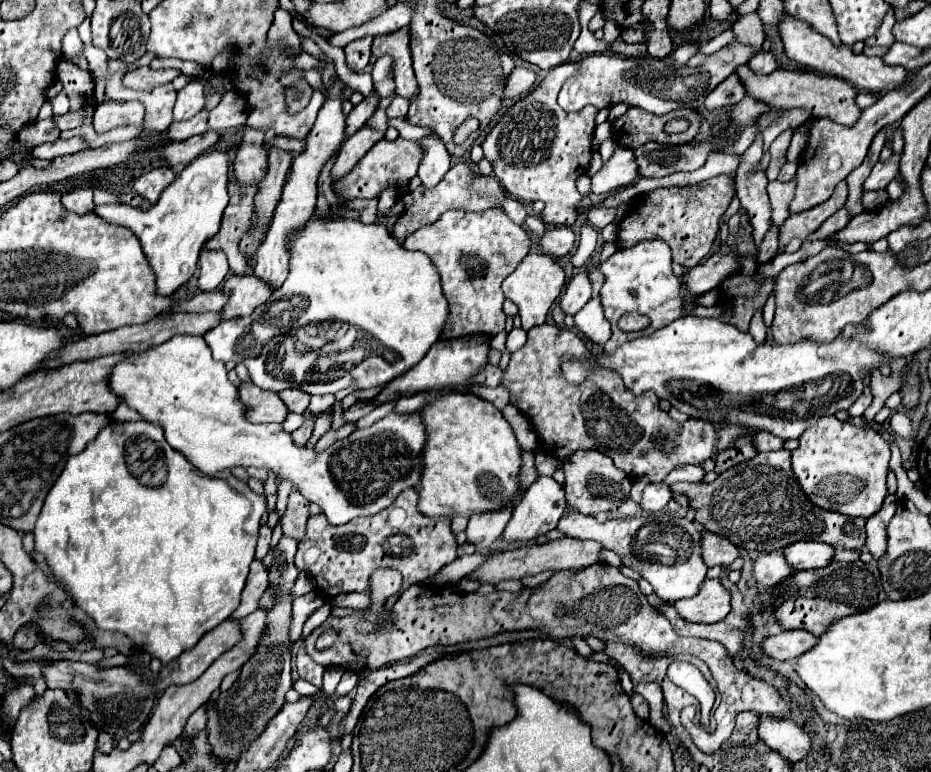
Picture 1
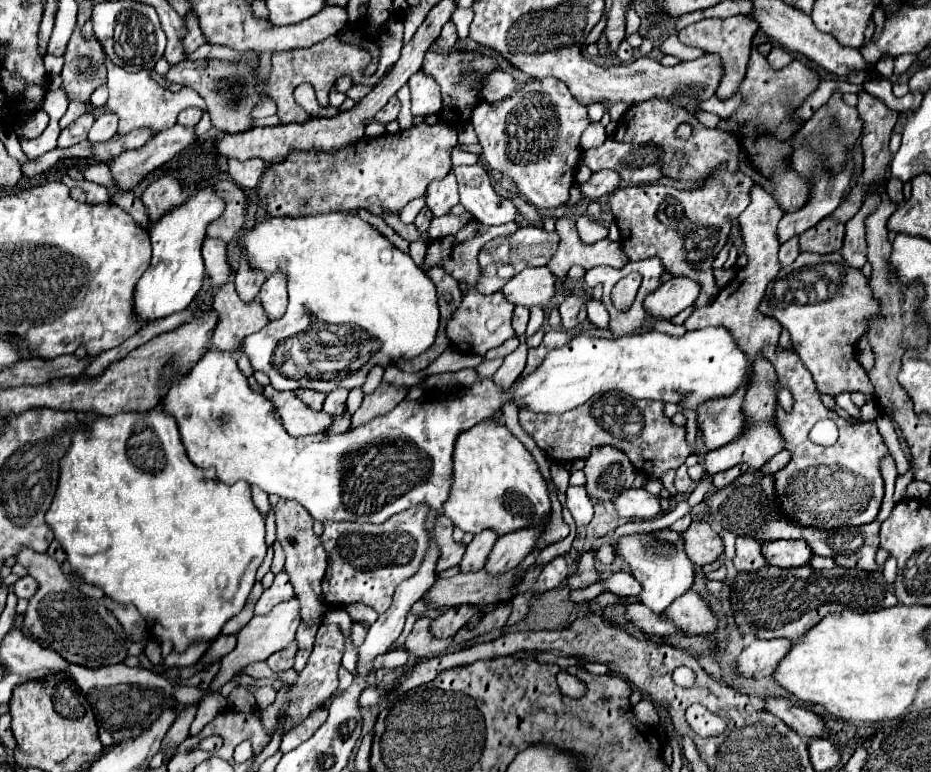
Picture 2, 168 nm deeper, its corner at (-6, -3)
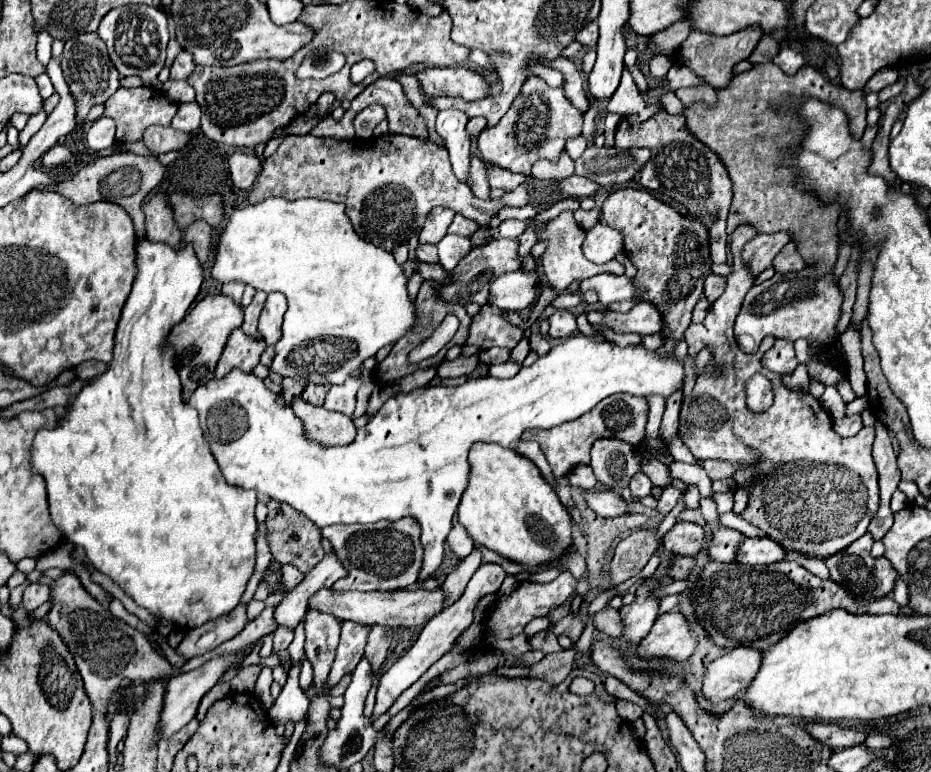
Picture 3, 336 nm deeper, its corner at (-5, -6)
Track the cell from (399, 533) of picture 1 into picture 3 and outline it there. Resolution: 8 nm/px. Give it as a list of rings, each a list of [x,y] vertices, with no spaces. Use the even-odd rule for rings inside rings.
[[[400,518],[396,522],[374,522],[374,524],[334,524],[326,526],[322,530],[324,538],[330,540],[334,546],[334,552],[338,554],[340,562],[348,570],[348,578],[338,580],[332,588],[334,590],[398,590],[414,584],[420,574],[420,564],[422,564],[422,544],[420,544],[420,524],[414,518]]]

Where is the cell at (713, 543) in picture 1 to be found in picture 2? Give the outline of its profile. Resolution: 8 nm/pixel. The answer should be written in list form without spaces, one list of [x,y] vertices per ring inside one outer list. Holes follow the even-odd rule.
[[[693,521],[683,537],[687,555],[697,567],[713,563],[723,555],[723,539],[711,529],[707,521]]]

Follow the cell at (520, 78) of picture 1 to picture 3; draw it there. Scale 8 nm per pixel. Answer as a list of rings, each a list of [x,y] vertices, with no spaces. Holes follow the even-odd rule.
[[[426,68],[416,72],[416,80],[428,96],[460,96],[480,100],[488,96],[488,82],[468,68]]]

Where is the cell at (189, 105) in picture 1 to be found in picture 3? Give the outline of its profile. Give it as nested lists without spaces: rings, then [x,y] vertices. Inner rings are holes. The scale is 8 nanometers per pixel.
[[[196,102],[178,104],[178,112],[172,120],[172,128],[182,132],[196,132],[200,128],[200,106]]]

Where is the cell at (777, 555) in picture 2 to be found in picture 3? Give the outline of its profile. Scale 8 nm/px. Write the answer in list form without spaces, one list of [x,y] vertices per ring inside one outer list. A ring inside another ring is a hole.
[[[744,538],[740,540],[740,548],[736,550],[736,562],[750,566],[766,566],[784,558],[784,548],[780,548],[780,544],[772,542],[770,538]]]

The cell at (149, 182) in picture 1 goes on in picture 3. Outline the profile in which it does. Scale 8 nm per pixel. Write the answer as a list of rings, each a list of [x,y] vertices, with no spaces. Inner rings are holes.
[[[156,194],[150,202],[146,202],[142,206],[142,210],[146,214],[146,240],[164,242],[170,248],[178,250],[182,230],[176,226],[166,198],[168,198],[168,194]]]

